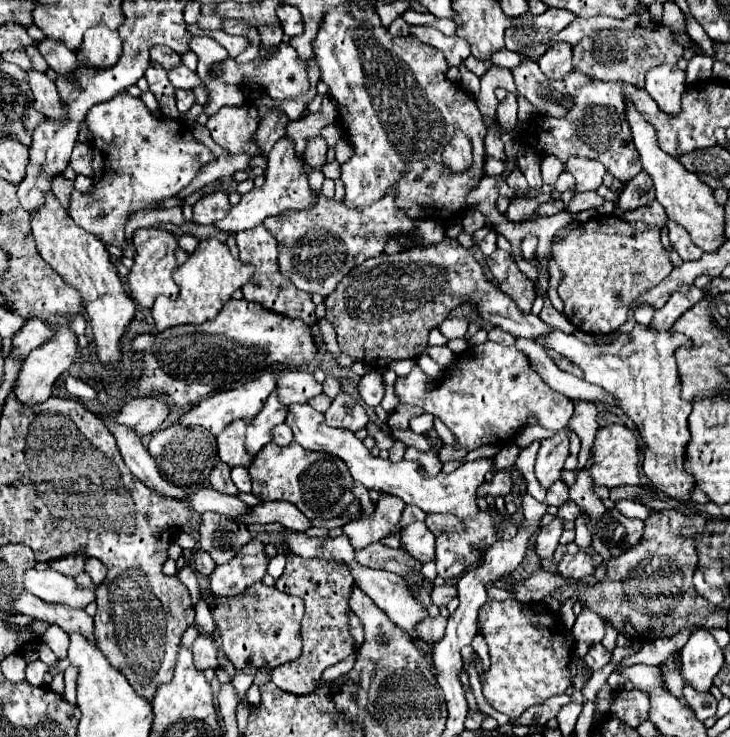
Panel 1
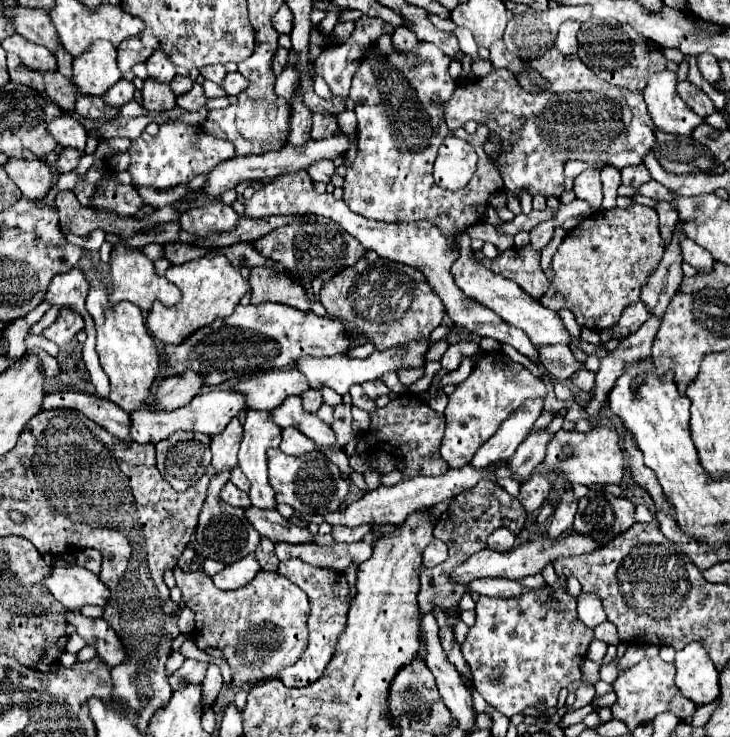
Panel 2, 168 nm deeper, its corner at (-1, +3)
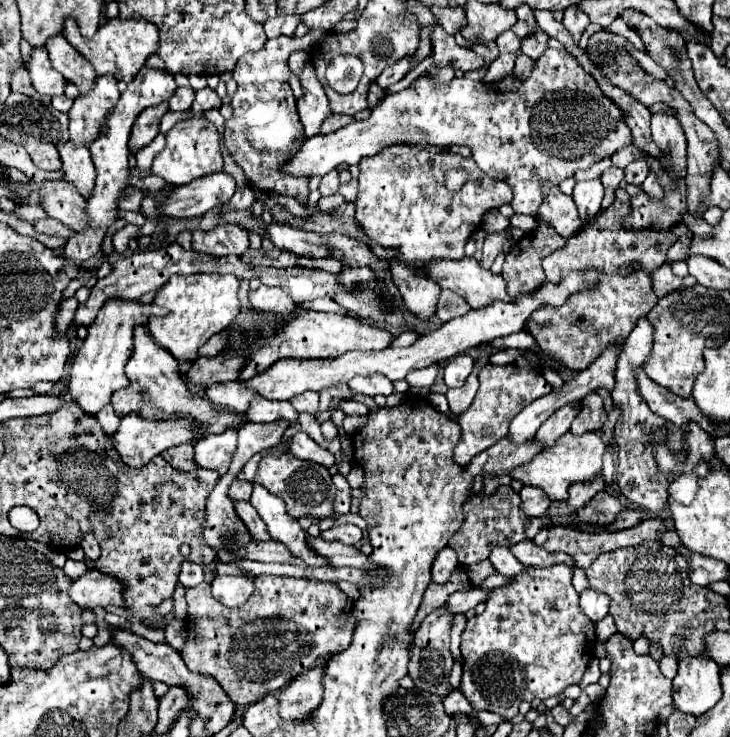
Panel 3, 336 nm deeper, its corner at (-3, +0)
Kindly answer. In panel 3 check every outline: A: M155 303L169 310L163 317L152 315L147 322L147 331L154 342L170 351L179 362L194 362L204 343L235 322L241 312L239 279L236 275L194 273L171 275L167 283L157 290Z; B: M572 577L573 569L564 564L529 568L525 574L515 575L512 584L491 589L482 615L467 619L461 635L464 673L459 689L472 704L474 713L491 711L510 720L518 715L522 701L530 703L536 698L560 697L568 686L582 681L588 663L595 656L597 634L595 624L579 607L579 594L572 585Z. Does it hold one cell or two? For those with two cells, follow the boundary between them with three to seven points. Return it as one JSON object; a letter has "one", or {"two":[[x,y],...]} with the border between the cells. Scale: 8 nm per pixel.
{"A":"one","B":"one"}

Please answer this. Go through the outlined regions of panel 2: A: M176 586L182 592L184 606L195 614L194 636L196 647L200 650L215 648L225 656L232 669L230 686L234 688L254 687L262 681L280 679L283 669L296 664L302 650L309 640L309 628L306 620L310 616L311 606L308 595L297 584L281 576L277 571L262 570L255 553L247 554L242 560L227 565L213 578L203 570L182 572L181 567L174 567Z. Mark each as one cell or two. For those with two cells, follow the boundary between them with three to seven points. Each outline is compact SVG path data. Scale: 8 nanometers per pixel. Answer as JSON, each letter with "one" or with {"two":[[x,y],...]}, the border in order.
{"A":{"two":[[261,569],[245,585],[236,589],[220,589],[213,583],[212,578]]}}

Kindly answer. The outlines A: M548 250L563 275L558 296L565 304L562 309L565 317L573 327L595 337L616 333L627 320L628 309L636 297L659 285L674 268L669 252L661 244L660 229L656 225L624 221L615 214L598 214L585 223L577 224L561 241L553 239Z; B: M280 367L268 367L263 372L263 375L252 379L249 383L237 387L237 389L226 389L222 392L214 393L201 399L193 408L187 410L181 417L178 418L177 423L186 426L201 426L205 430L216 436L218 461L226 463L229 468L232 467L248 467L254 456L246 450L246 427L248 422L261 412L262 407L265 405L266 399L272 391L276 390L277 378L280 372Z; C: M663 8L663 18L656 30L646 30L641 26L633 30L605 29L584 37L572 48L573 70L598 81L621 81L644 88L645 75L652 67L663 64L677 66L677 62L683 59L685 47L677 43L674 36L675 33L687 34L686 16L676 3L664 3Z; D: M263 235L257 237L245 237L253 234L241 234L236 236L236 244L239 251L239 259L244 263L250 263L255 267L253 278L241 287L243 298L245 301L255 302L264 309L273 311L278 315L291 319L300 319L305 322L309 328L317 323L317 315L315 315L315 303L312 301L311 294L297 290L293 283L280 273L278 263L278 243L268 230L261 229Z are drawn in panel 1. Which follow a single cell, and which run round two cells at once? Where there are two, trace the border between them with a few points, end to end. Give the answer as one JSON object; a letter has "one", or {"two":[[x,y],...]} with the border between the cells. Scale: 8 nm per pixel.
{"A":"one","B":{"two":[[247,422],[242,418],[232,420],[216,436]]},"C":"one","D":"one"}

